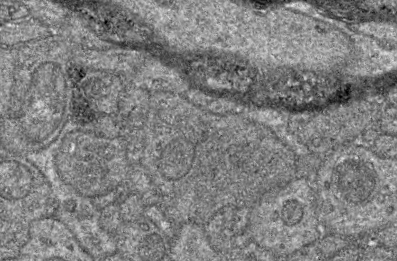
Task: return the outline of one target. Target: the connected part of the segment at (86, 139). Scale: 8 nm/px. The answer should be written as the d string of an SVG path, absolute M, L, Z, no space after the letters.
M72 131L68 133L59 147L55 164L61 179L80 194L93 198L114 190L125 181L129 166L124 137L106 138L93 131Z

